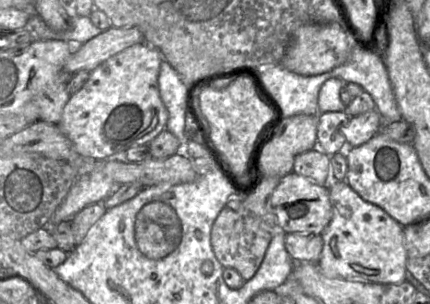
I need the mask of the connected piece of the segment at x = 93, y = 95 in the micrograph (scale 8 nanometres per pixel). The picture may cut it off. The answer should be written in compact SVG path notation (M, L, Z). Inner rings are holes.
M146 42L127 47L111 56L93 71L88 81L65 105L59 129L72 142L80 157L103 160L128 148L148 144L166 129L168 111L161 100L158 75L163 60L160 51Z

